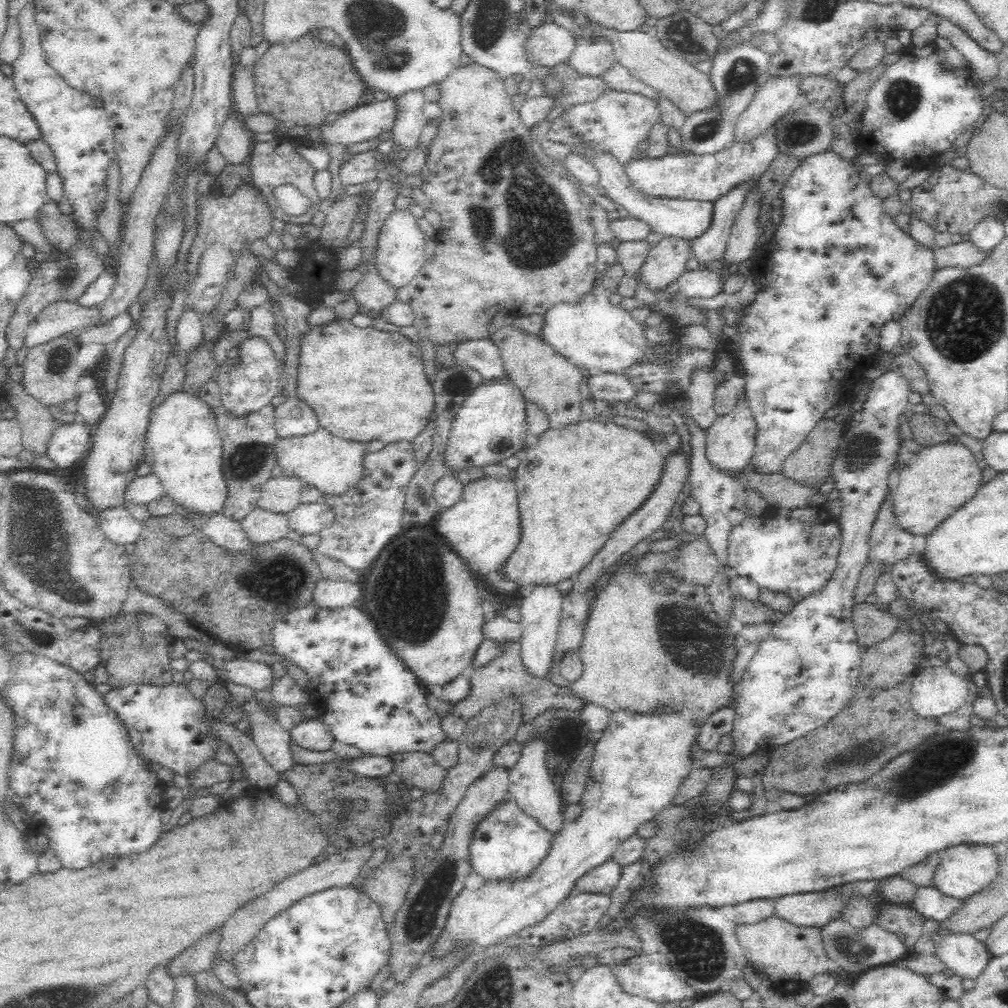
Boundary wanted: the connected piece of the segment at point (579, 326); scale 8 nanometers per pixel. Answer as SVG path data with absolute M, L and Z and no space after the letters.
M598 241L596 245L596 287L591 295L576 302L576 304L556 304L546 314L543 314L543 327L540 336L552 344L556 353L564 356L575 366L589 371L591 376L604 372L622 372L634 362L658 360L664 362L664 350L654 350L652 344L644 335L644 326L636 321L631 311L620 304L613 305L609 301L610 291L601 285L600 275L603 270L615 261L616 247L610 241Z

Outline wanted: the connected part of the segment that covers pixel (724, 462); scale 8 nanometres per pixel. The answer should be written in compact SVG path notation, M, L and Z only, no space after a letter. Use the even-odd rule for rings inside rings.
M744 388L737 396L736 406L724 416L717 416L712 428L706 433L705 453L711 465L720 470L722 474L738 473L740 468L750 468L752 455L755 451L756 434L758 434L758 421L752 411L748 394Z

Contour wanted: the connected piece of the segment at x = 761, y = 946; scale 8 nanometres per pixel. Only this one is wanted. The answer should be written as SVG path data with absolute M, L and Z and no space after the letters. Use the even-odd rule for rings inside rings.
M772 915L756 924L738 924L735 933L750 965L770 981L778 982L780 988L786 988L786 984L782 984L786 980L806 980L811 983L819 974L839 970L824 949L822 927L800 927Z

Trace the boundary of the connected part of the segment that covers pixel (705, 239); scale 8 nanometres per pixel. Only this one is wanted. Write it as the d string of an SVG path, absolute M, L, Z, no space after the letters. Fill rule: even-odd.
M754 180L744 182L714 202L712 226L702 236L690 241L691 256L698 260L698 268L710 268L716 260L722 261L734 217L742 206L743 194L752 183Z

